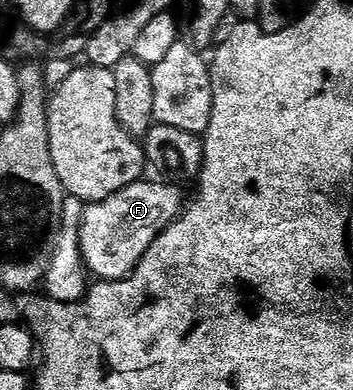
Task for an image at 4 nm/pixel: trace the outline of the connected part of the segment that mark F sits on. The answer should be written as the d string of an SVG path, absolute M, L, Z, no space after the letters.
M150 178L139 180L135 184L125 186L125 190L117 190L109 198L105 198L96 204L86 205L83 221L80 226L80 254L86 271L92 277L99 280L121 280L130 276L137 265L143 261L145 250L153 246L153 242L161 233L181 215L181 203L179 204L179 192L170 188L167 184L154 184Z

